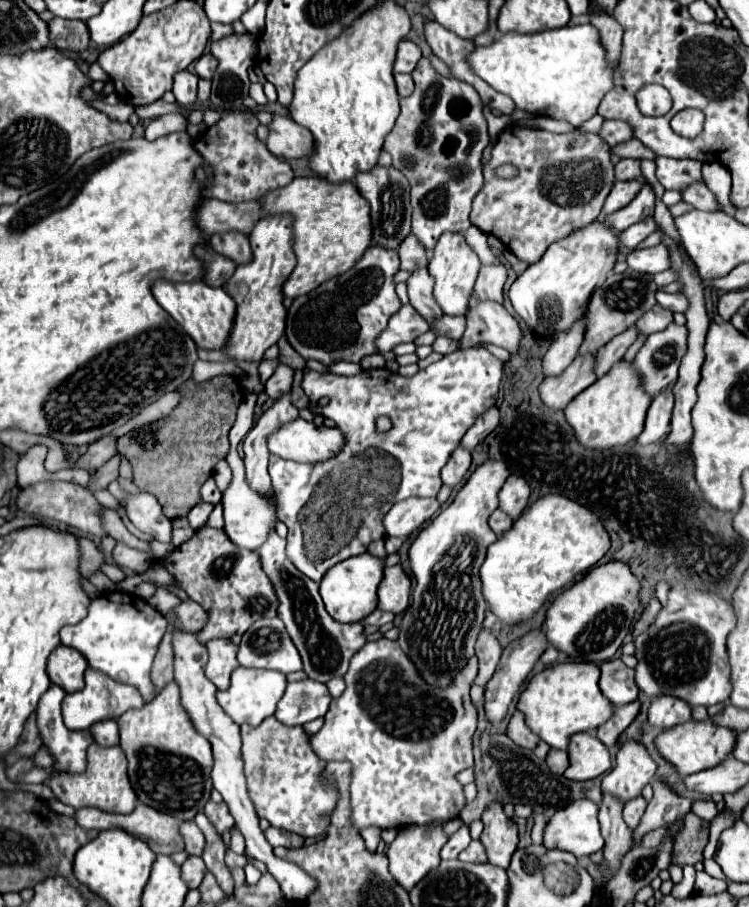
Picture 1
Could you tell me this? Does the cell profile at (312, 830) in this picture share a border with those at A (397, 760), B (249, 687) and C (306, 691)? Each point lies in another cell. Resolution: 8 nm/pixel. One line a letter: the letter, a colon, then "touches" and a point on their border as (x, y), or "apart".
A: touches (315, 752)
B: touches (256, 725)
C: touches (286, 723)

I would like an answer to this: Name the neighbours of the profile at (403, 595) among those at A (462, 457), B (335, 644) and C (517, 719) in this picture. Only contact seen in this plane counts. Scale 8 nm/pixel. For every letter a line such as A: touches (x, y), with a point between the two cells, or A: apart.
A: apart
B: apart
C: apart

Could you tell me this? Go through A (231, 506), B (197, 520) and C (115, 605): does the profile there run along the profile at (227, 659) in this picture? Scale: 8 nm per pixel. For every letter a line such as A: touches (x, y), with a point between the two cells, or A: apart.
A: apart
B: apart
C: apart

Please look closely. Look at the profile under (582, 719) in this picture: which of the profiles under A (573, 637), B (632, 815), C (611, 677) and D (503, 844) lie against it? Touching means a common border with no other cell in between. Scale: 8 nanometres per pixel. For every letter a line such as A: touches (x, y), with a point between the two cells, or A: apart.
A: touches (582, 661)
B: apart
C: touches (600, 689)
D: apart

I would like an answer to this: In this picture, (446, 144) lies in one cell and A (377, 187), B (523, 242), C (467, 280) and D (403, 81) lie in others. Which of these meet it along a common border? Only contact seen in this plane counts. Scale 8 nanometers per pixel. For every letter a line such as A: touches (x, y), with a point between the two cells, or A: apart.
A: touches (410, 193)
B: touches (475, 195)
C: touches (440, 237)
D: touches (413, 88)

